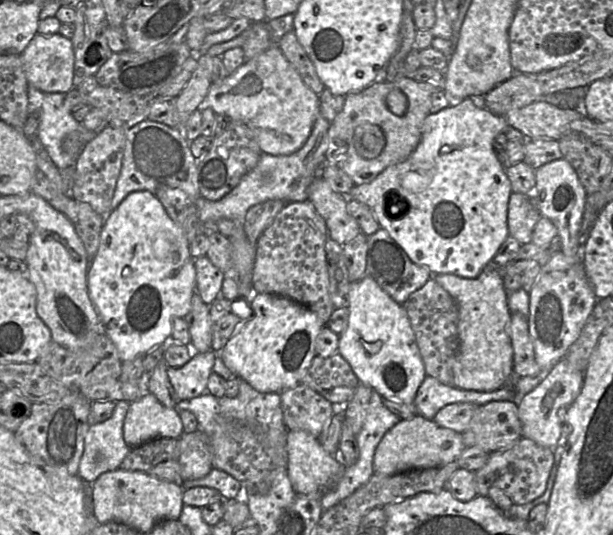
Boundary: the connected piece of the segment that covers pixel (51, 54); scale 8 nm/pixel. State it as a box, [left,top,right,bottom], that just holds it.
[21,33,75,94]

